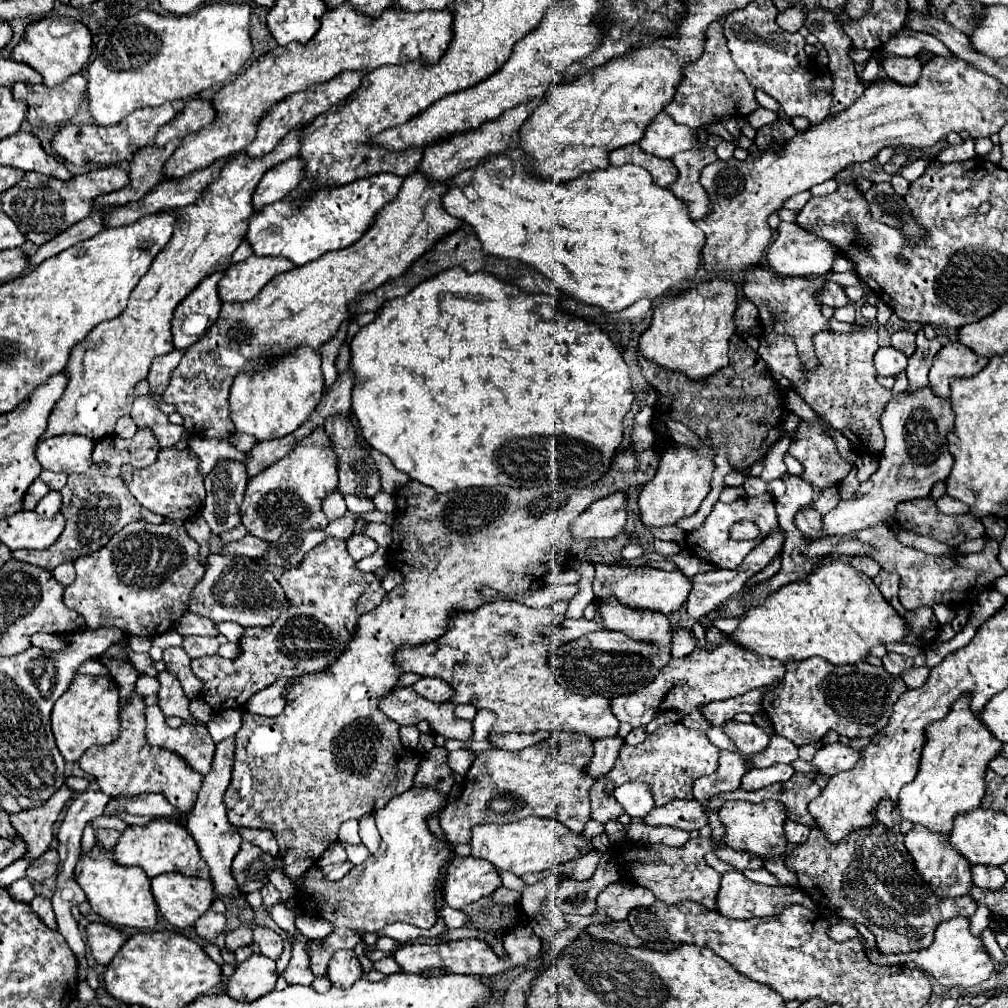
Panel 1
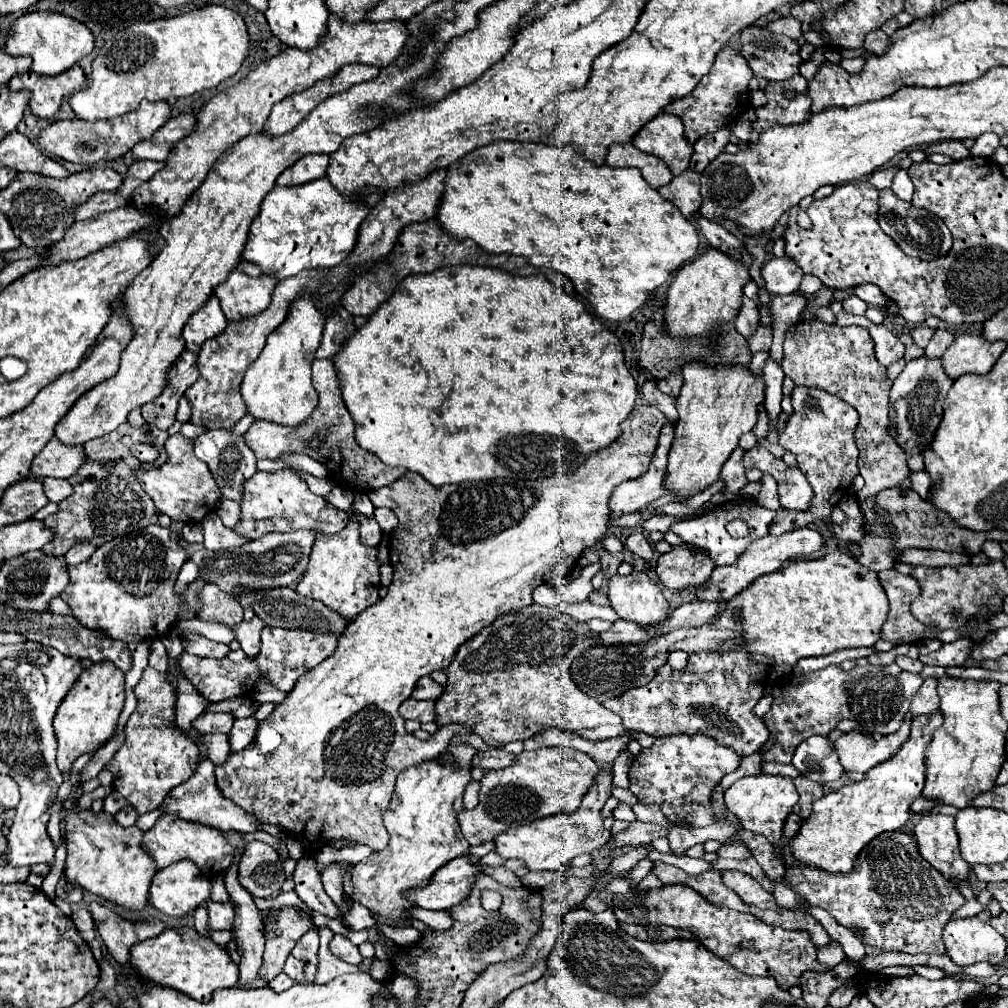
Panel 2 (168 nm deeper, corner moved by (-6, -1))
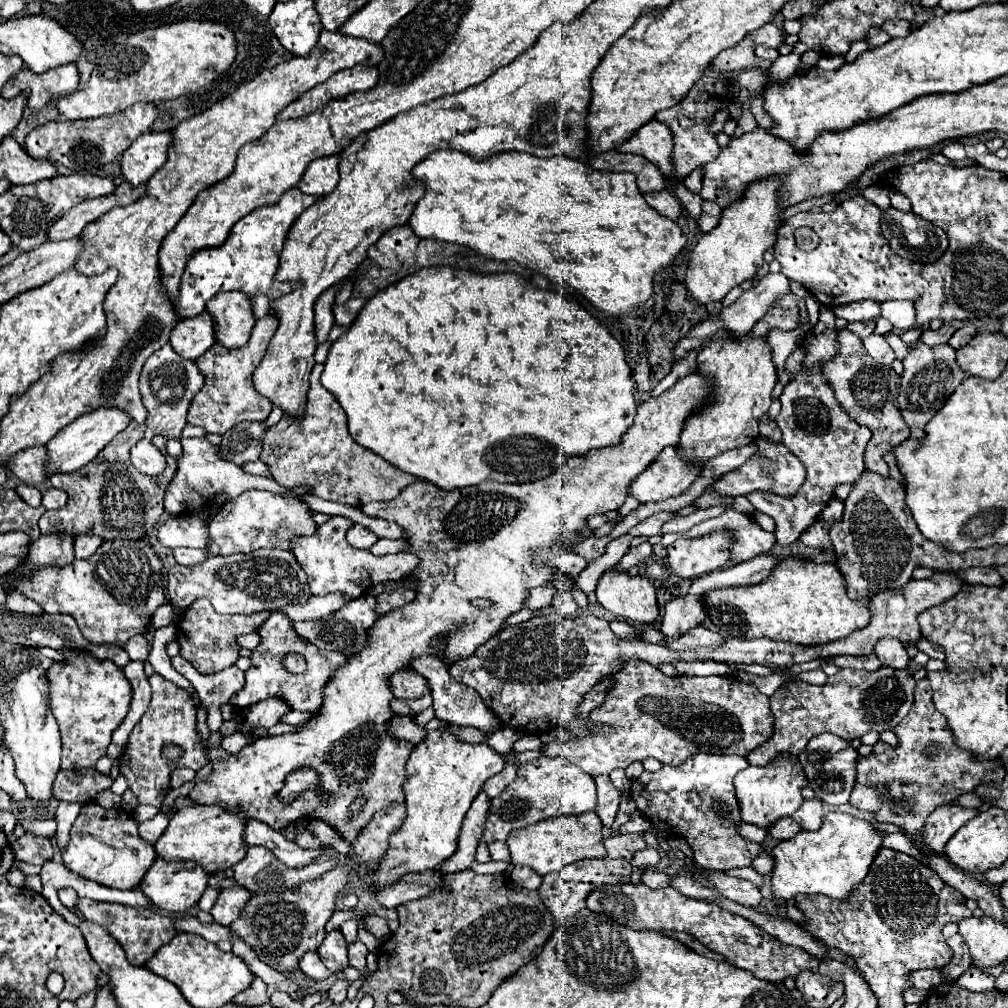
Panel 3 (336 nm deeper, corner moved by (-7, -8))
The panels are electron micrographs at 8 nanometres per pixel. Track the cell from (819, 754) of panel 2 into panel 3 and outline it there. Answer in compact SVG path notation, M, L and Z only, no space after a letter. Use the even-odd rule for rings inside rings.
M820 734L820 736L812 738L808 742L808 746L804 748L804 752L798 754L798 760L804 768L804 774L808 778L810 788L814 790L816 798L820 798L832 806L846 804L850 798L850 790L852 790L852 784L856 778L856 772L854 772L856 758L858 758L856 748L852 748L850 742L846 742L834 734Z

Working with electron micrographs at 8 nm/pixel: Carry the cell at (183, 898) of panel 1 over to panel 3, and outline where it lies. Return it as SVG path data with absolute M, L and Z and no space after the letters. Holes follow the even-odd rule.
M156 858L156 862L148 870L148 874L144 876L144 880L140 884L140 890L148 896L150 904L160 908L160 910L186 912L200 900L206 886L208 886L208 874L198 864L192 864L192 862L166 862L166 860Z

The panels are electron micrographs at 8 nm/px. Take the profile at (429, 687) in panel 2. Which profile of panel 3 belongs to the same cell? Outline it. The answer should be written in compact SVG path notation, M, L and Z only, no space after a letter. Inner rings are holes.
M398 672L392 676L390 680L392 684L392 692L396 698L400 700L408 700L408 698L420 698L424 694L430 692L428 682L424 680L424 676L420 676L418 672Z

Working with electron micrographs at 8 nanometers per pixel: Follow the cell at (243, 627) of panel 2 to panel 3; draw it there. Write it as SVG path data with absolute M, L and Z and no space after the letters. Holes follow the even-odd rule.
M272 612L270 618L256 628L256 634L260 636L260 644L252 650L252 666L246 670L246 686L242 688L242 692L238 692L230 704L238 706L238 708L246 708L250 704L256 704L260 700L266 698L280 698L284 700L292 710L300 710L300 712L314 712L314 708L320 706L322 702L322 688L328 682L328 676L332 670L336 670L340 664L344 664L346 656L340 656L340 652L328 652L328 650L320 650L314 644L302 640L294 628L290 626L288 616L284 616L282 612ZM286 652L298 652L306 658L308 662L308 670L302 676L294 676L290 672L284 670L282 666L282 656Z

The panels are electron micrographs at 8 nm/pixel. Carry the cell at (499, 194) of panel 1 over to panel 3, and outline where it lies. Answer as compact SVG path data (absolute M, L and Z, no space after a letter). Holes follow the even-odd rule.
M438 150L432 152L426 160L422 160L414 172L416 178L420 178L426 184L426 194L422 196L422 200L416 204L416 210L412 212L408 224L410 228L422 236L422 238L434 238L440 242L452 242L452 244L460 244L460 246L468 246L472 248L476 254L492 258L492 260L516 260L518 264L544 274L551 283L570 286L575 291L580 292L592 306L596 306L602 312L608 312L612 316L620 316L620 314L630 314L632 310L636 310L640 304L644 304L652 292L654 292L654 282L656 276L664 270L668 270L676 256L684 250L686 246L686 236L680 230L680 226L674 220L668 220L666 216L660 216L654 208L650 208L644 200L644 196L640 194L640 190L636 188L636 176L626 174L626 172L616 172L616 174L608 174L608 172L600 172L590 168L588 164L582 164L576 158L568 158L568 156L556 156L556 158L536 158L532 154L522 154L522 152L498 152L492 154L486 160L474 160L470 154L464 154L460 150Z

